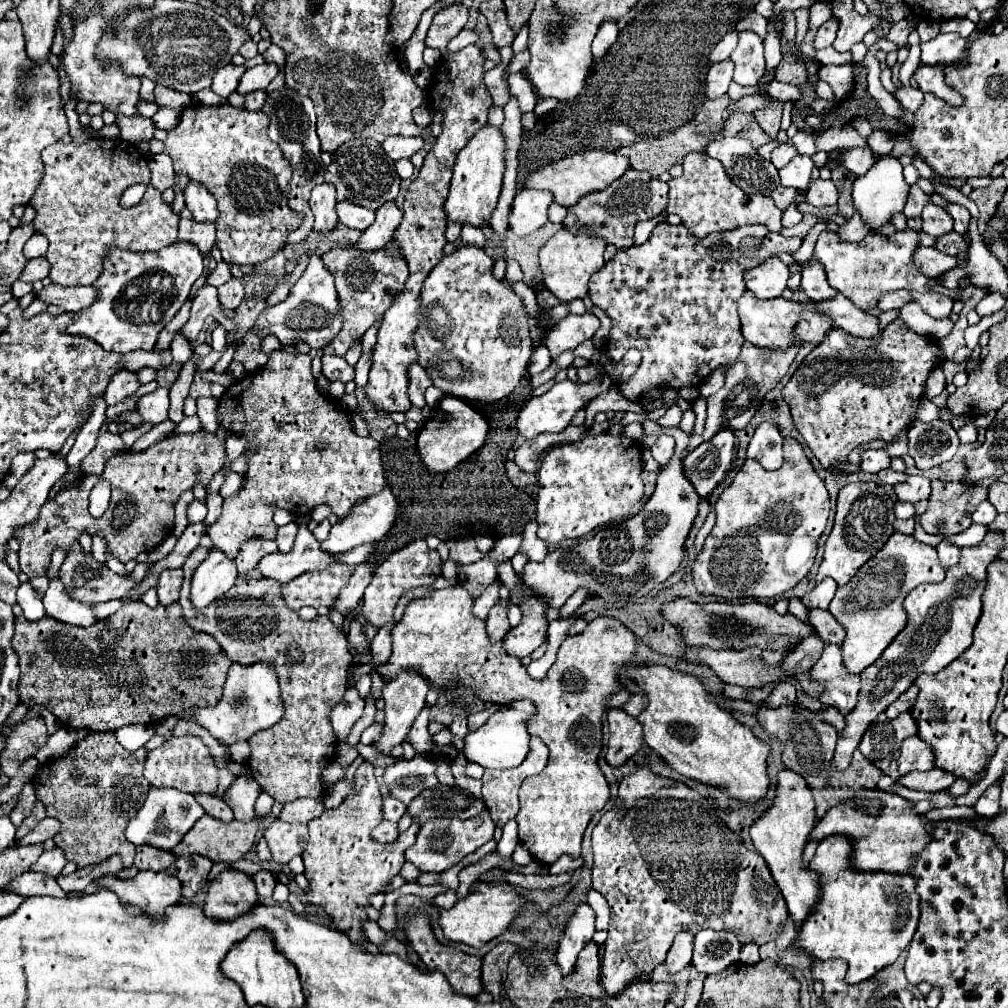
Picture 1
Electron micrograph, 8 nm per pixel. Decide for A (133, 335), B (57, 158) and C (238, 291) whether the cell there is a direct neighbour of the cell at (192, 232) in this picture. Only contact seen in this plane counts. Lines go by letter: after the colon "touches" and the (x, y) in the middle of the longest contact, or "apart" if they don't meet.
A: touches (194, 244)
B: touches (177, 229)
C: apart

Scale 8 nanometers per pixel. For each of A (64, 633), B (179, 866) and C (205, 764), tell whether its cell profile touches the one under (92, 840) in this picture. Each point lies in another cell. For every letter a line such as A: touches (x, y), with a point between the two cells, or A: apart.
A: touches (102, 732)
B: apart
C: touches (143, 771)

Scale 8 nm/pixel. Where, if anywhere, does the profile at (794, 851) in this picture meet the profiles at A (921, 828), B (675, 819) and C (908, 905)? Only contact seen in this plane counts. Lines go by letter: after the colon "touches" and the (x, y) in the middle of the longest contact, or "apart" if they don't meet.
A: touches (811, 830)
B: touches (774, 880)
C: touches (818, 894)

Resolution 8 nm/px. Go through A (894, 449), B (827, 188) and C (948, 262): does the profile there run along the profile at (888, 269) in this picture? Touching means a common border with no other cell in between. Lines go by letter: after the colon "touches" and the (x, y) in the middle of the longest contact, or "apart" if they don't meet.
A: apart
B: apart
C: touches (917, 266)

